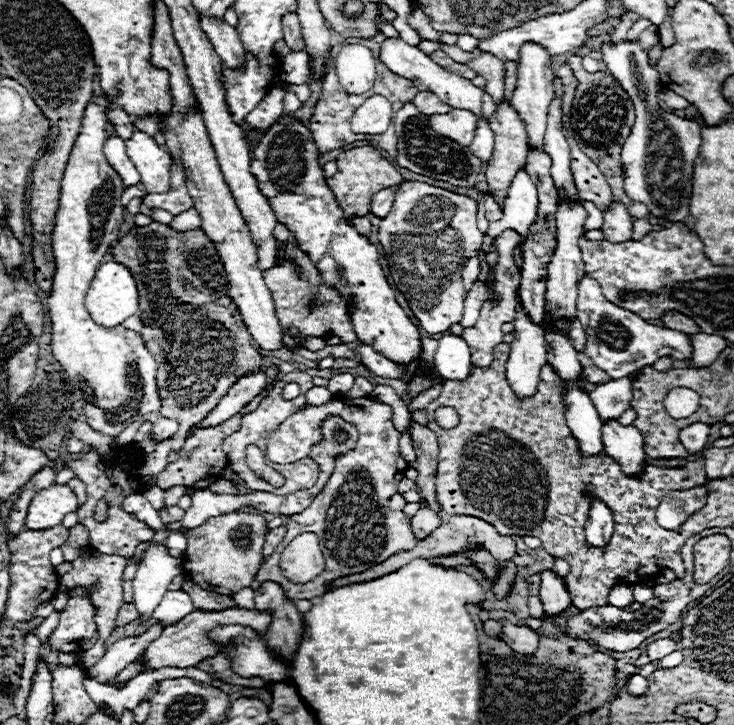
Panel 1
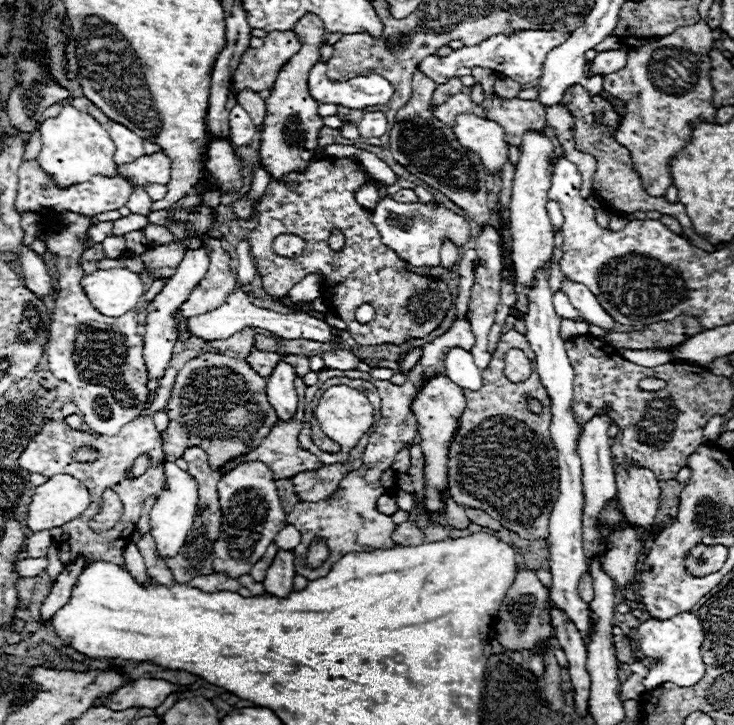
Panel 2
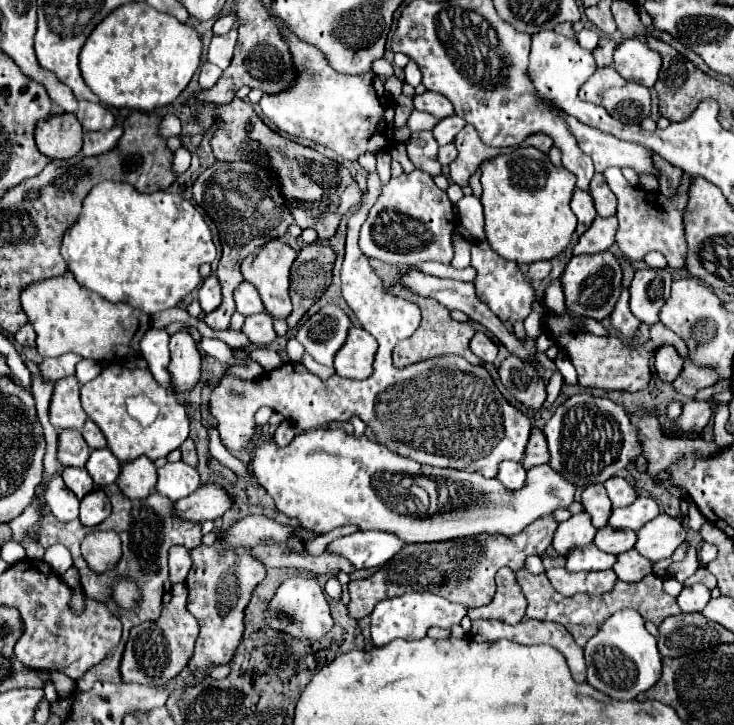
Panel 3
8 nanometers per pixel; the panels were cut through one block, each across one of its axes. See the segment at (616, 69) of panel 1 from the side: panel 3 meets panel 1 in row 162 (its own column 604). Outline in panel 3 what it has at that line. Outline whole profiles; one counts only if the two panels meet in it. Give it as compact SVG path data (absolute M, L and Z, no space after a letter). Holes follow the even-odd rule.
M620 610L614 616L610 616L600 626L600 630L588 640L584 654L586 654L586 666L588 666L586 682L614 700L636 698L640 692L646 692L648 688L652 688L662 674L662 658L660 658L660 652L656 648L656 638L644 628L644 618L636 610Z

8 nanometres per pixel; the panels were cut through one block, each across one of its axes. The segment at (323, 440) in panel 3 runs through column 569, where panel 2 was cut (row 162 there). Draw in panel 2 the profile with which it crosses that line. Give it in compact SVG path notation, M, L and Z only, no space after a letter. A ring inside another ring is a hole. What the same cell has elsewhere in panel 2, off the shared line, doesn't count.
M460 114L452 126L460 144L466 144L472 152L478 152L488 172L500 174L510 152L504 140L504 130L494 120L484 120L474 114Z

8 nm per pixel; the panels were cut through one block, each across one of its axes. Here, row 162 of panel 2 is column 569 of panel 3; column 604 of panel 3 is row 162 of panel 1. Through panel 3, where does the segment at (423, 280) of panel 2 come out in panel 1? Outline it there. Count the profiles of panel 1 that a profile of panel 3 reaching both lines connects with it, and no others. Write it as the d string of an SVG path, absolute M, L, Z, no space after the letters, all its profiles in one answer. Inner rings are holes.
M374 146L346 150L338 156L336 162L338 162L338 172L334 174L334 178L328 180L328 186L332 188L340 208L346 212L346 220L350 220L352 216L366 216L370 212L370 196L374 196L378 190L402 184L400 172Z

